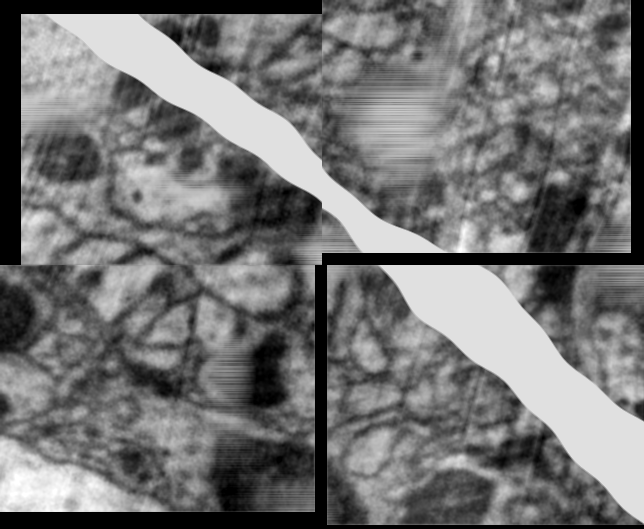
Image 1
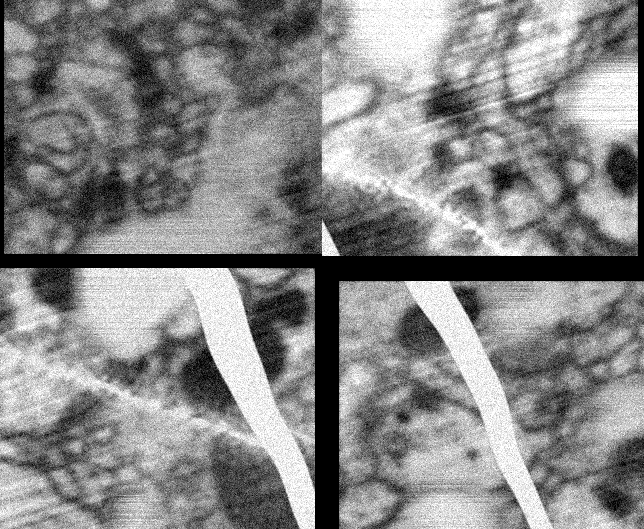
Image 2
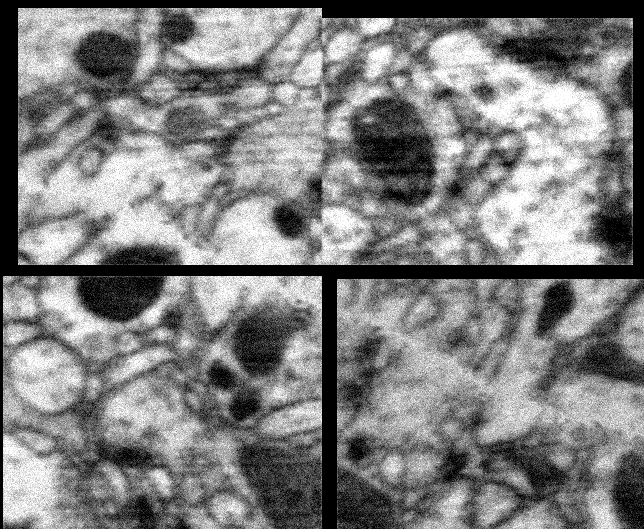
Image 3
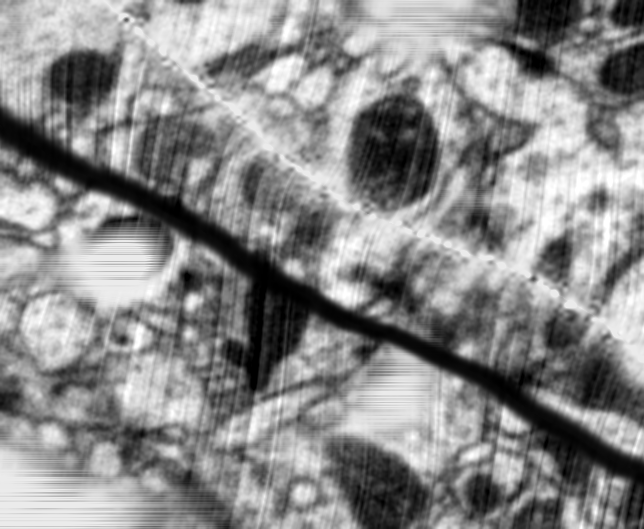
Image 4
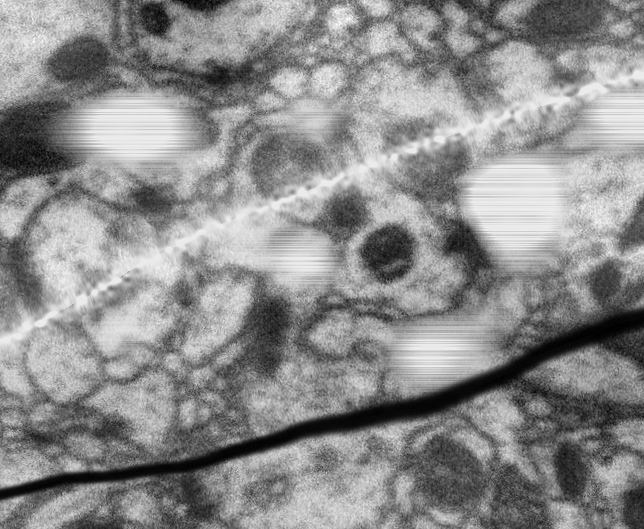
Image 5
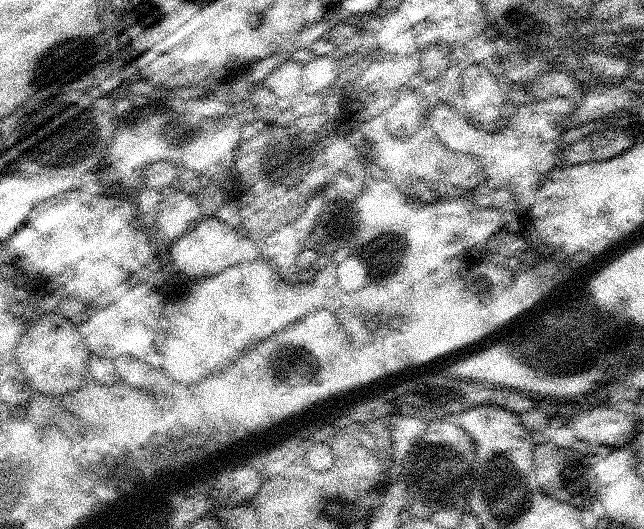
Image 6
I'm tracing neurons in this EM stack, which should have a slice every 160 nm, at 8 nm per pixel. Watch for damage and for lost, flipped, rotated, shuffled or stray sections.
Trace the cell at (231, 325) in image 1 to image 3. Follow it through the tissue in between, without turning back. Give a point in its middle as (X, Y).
(218, 299)

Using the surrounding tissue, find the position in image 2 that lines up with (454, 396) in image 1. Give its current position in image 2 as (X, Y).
(468, 85)

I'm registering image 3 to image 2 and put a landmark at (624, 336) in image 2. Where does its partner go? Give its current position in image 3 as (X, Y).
(286, 79)

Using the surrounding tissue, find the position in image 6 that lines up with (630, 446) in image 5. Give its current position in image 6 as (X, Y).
(628, 438)

